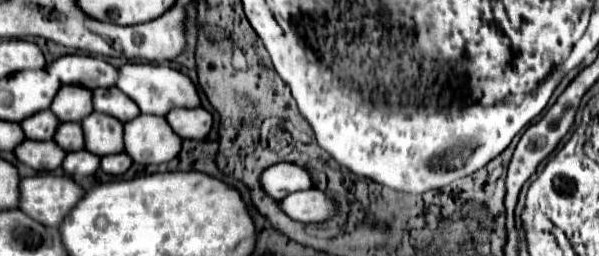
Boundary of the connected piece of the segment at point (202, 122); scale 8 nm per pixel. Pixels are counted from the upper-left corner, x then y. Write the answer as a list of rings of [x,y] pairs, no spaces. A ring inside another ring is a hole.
[[[202,107],[172,109],[166,113],[166,121],[182,139],[204,139],[212,127],[212,115]]]

